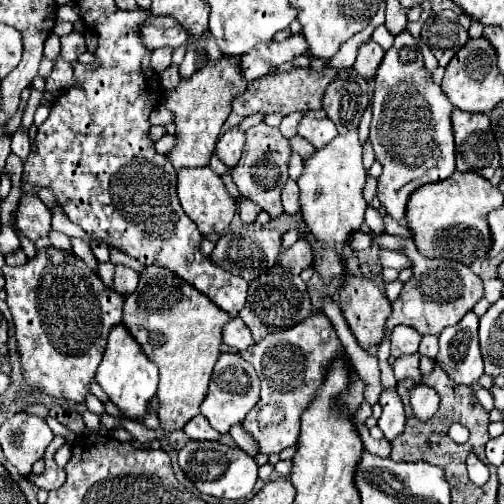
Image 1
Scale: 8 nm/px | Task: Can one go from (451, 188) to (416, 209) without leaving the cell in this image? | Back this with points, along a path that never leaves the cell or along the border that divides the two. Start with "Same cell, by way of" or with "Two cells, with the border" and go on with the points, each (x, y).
Same cell, by way of (448, 205)

